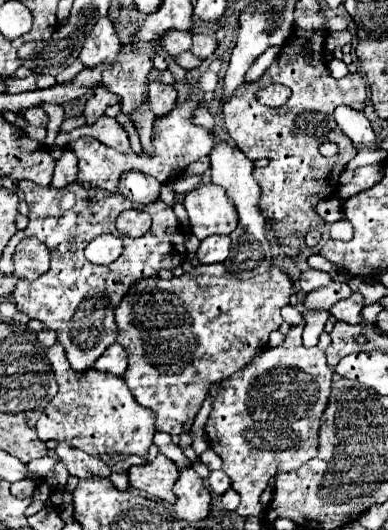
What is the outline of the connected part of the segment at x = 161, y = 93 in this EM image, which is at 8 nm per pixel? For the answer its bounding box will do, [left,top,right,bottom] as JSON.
[149,80,177,116]

